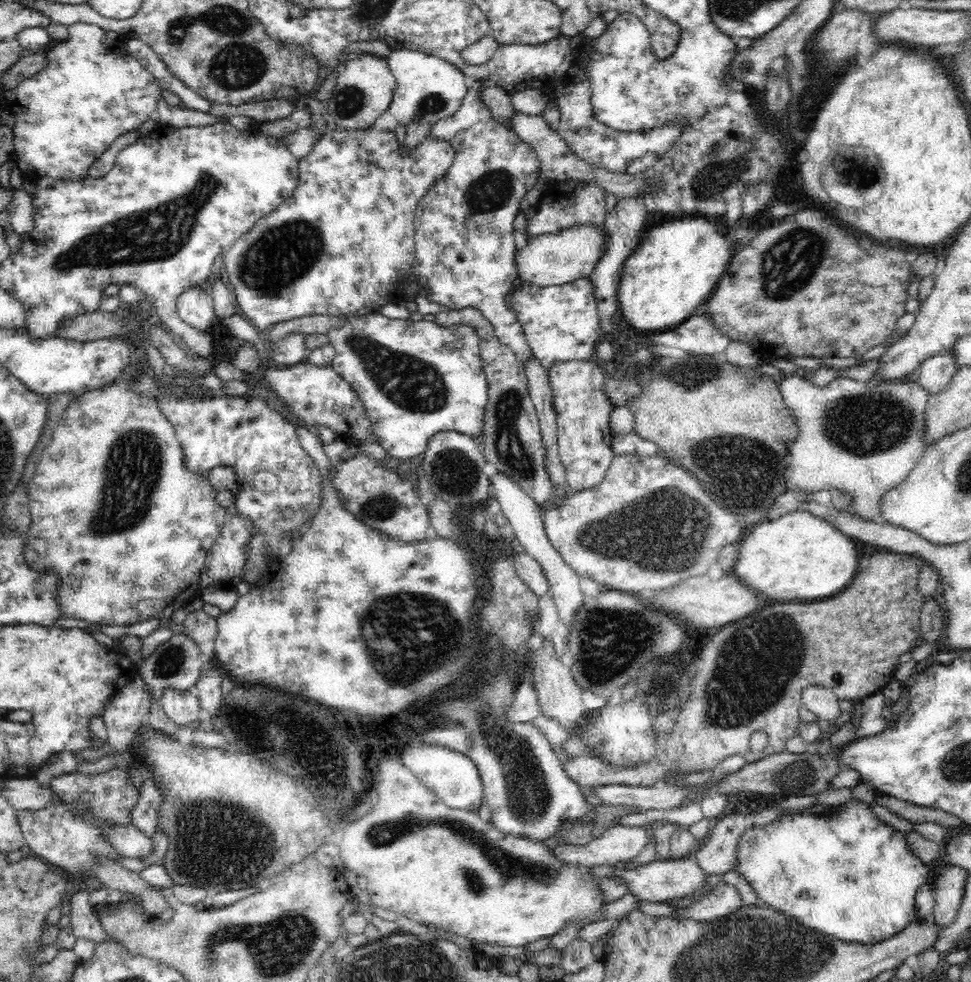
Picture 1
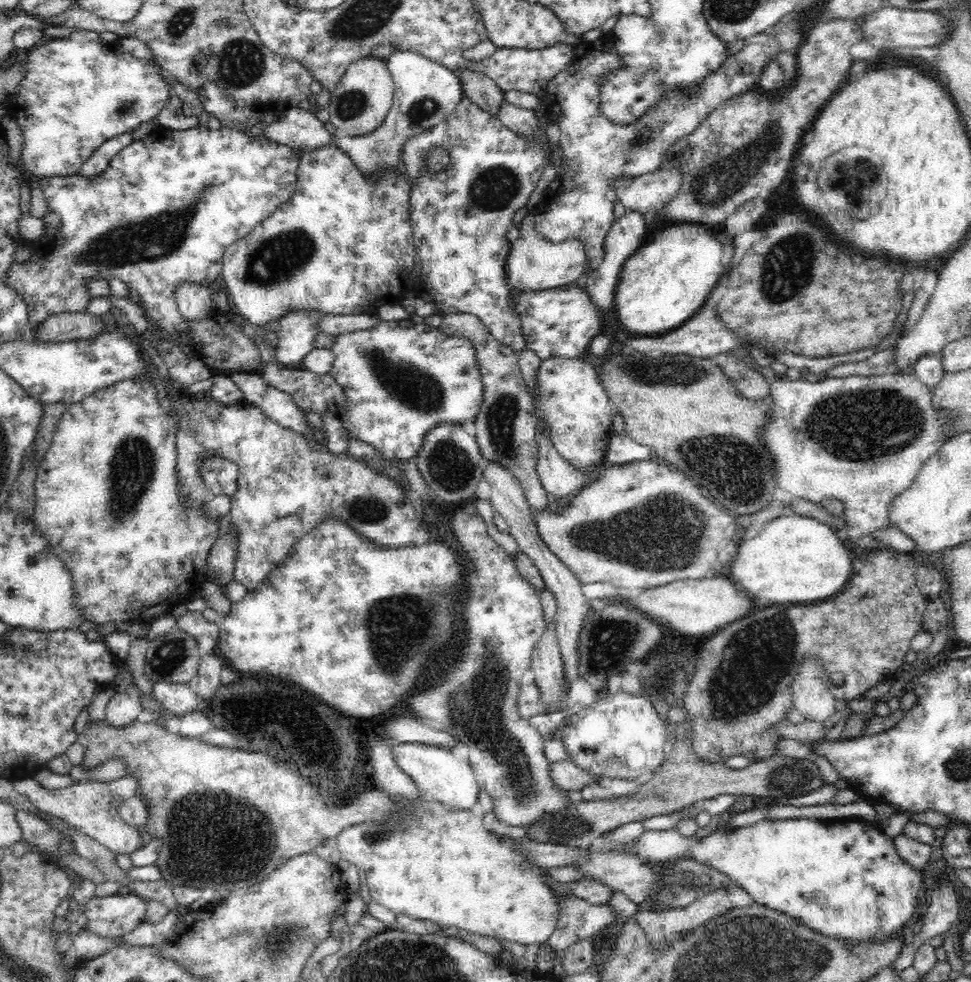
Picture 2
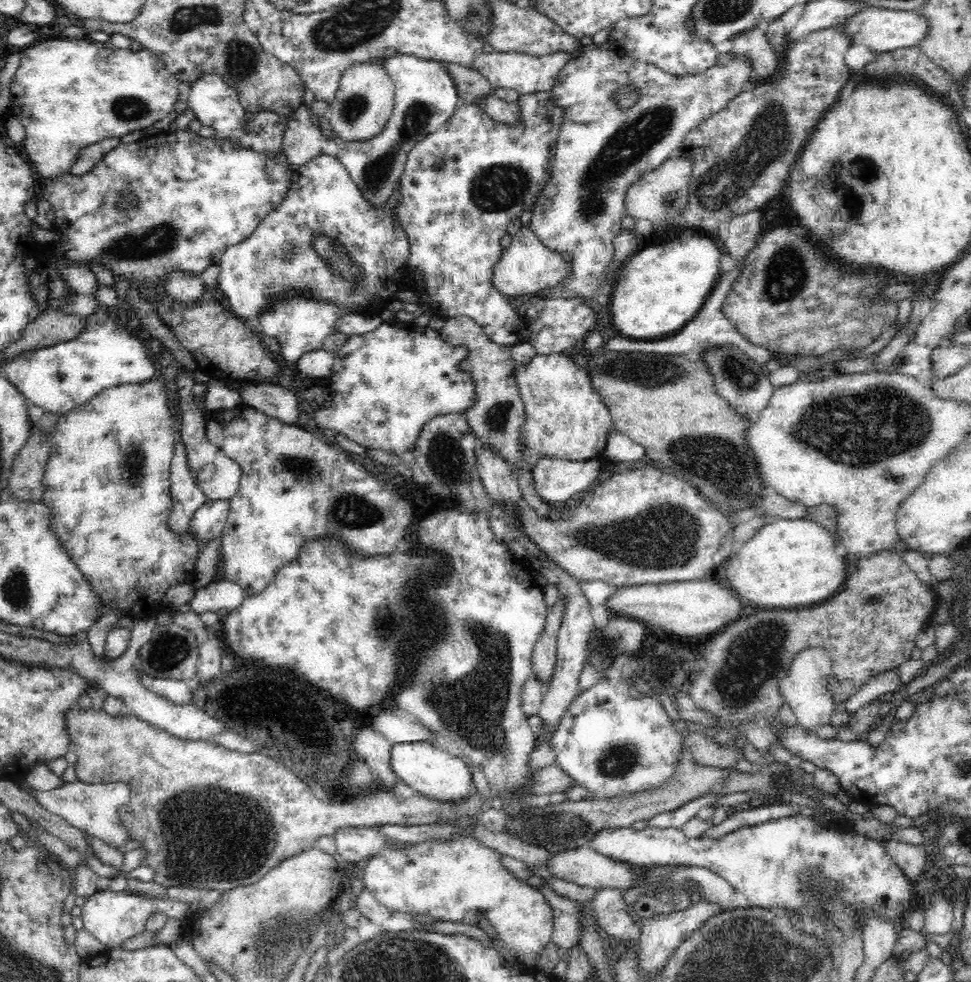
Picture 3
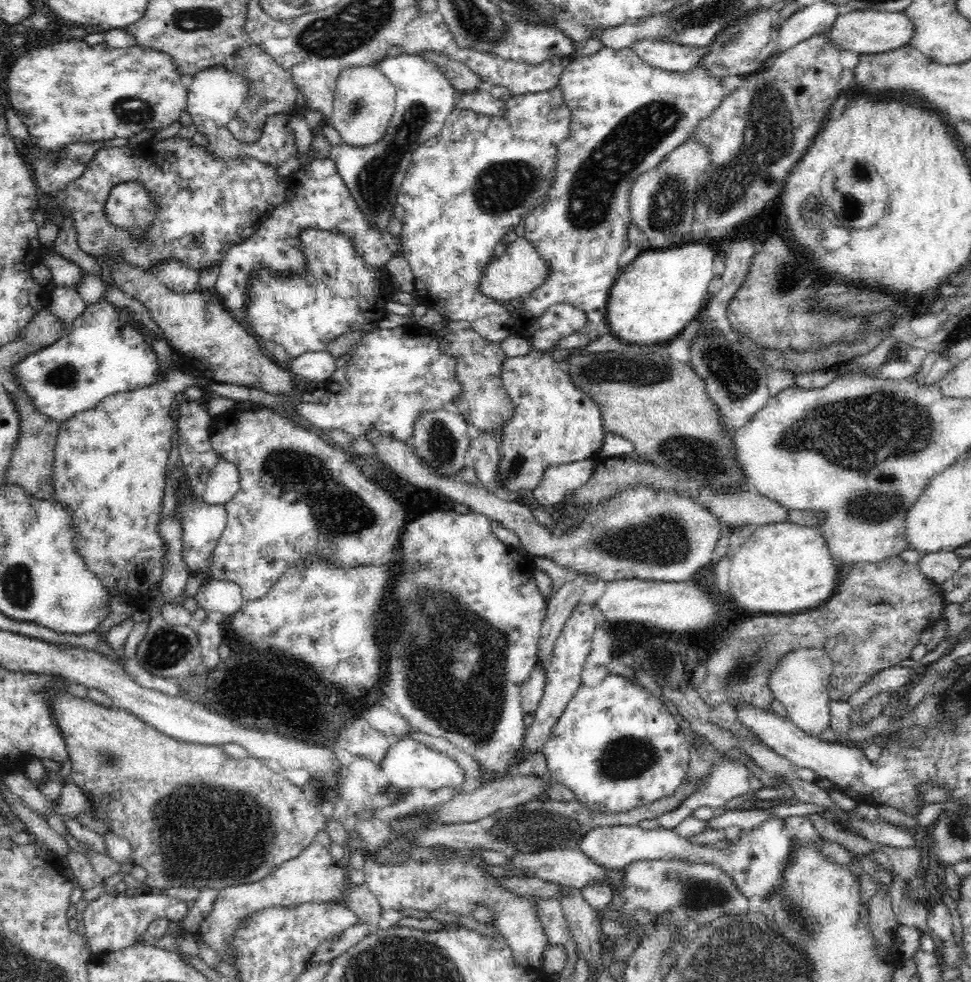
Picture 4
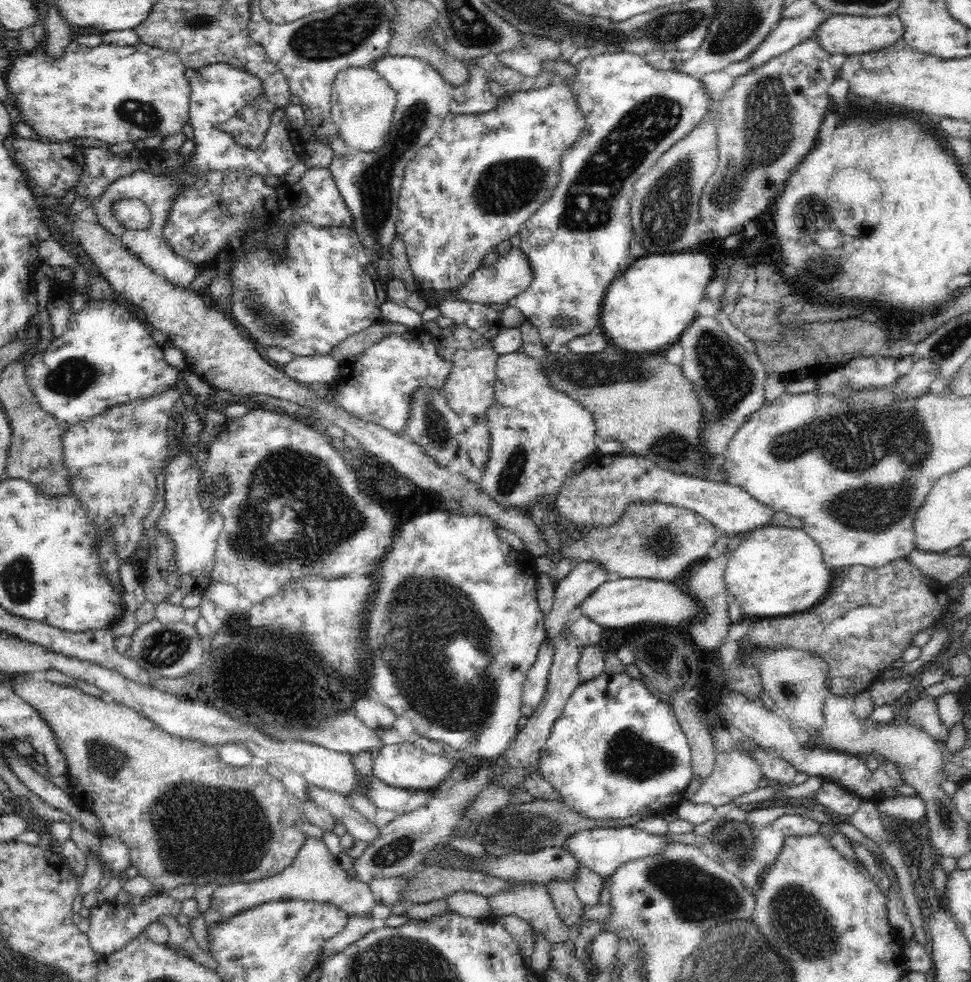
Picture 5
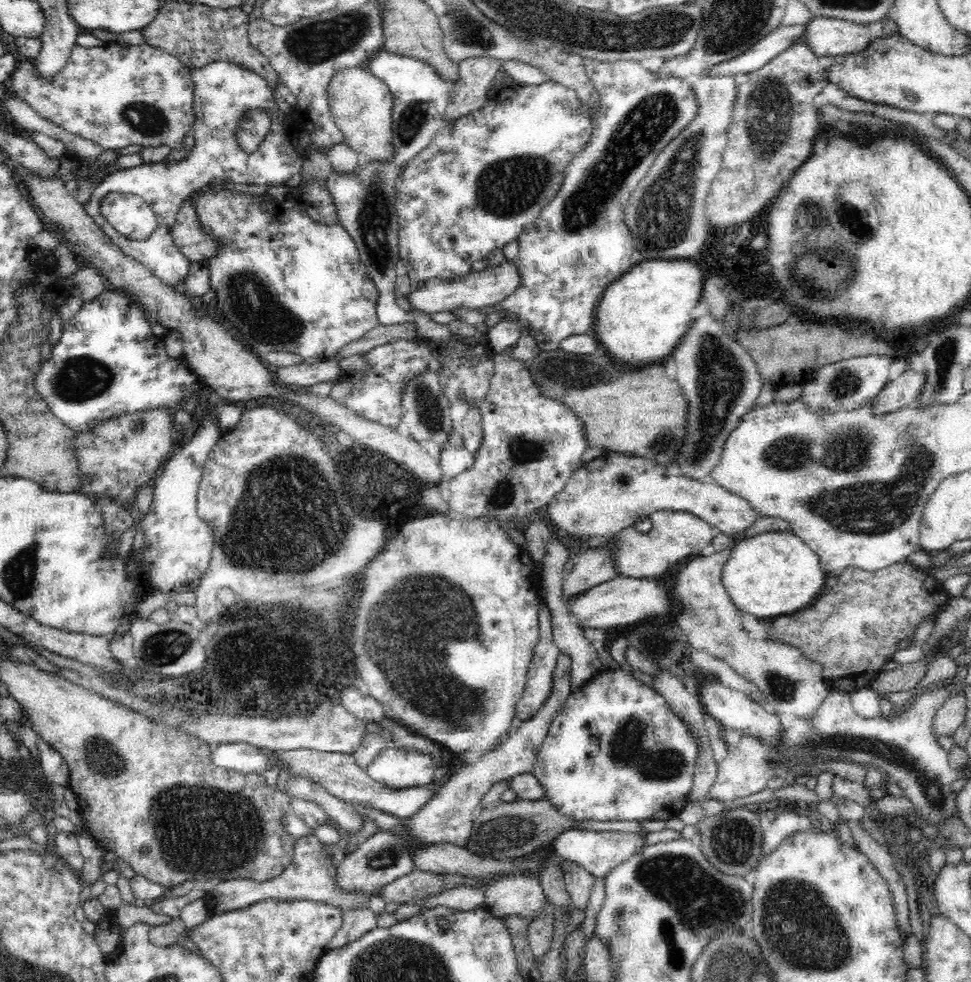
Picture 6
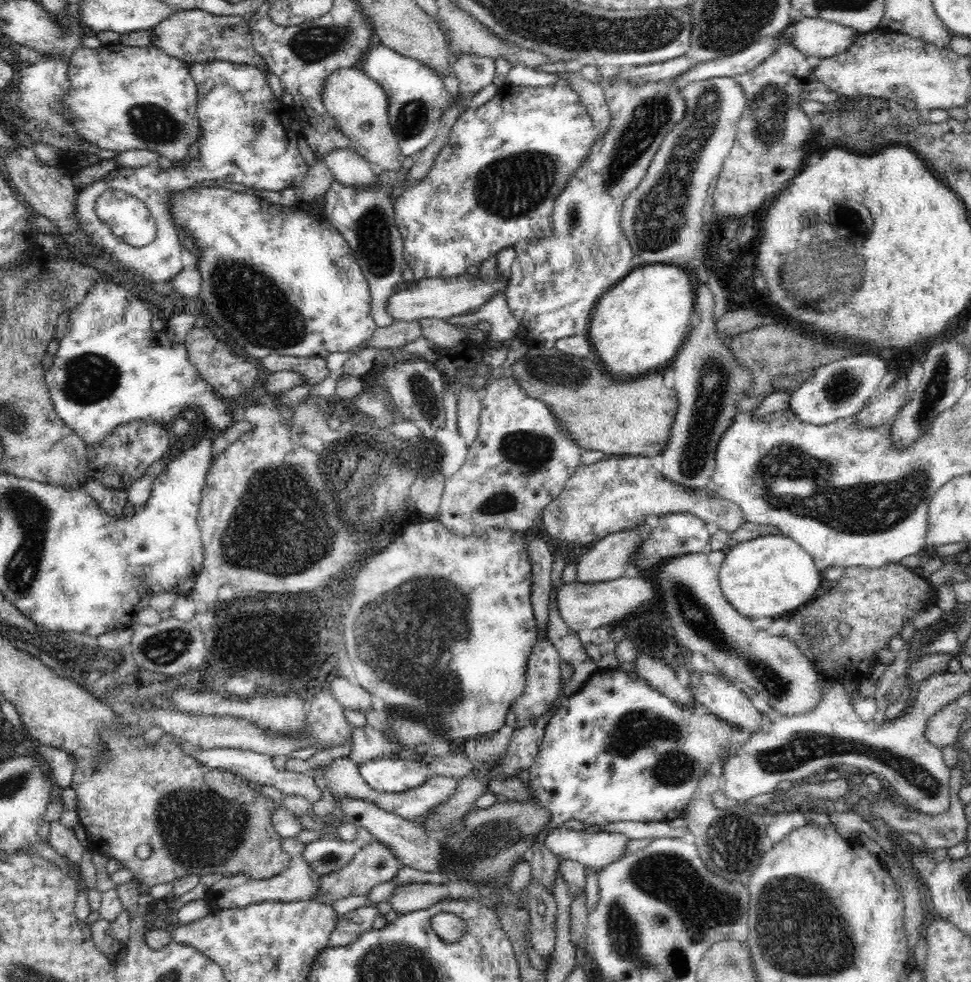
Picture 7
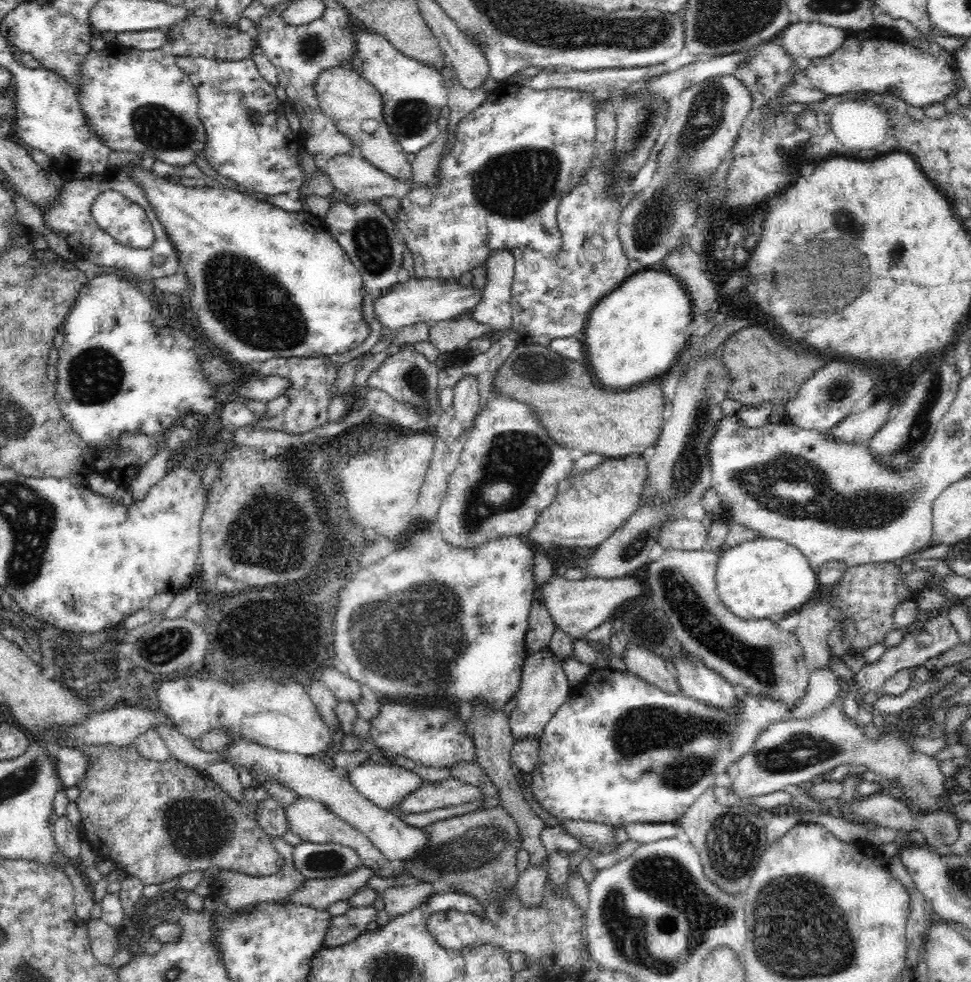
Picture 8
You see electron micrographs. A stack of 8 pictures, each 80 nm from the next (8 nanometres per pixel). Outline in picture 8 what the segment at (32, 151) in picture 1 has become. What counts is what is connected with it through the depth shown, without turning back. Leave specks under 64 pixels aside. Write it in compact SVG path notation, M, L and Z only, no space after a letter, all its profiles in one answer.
M117 43L108 45L105 50L93 51L90 50L85 56L85 62L81 65L81 83L82 88L78 94L78 103L80 103L80 110L84 111L84 118L88 121L88 127L99 137L99 140L104 142L105 146L108 146L111 151L116 152L140 152L152 156L155 160L161 160L170 164L170 166L188 166L192 164L194 159L200 152L204 152L207 142L207 135L204 128L202 119L197 115L199 96L195 84L192 84L190 79L184 70L180 69L180 66L176 65L178 58L166 49L156 49L142 51L136 48L127 48Z

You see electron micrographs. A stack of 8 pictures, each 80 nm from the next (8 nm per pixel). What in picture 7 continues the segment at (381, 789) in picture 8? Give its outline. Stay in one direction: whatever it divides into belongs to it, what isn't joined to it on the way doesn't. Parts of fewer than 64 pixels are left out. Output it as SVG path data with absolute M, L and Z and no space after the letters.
M399 754L392 755L358 765L361 779L372 790L400 794L419 787L432 775L427 760L422 758L408 760L400 758Z

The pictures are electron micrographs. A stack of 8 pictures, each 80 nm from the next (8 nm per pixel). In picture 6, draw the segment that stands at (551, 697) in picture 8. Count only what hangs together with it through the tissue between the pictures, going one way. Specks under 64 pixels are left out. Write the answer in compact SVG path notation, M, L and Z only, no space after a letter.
M544 594L540 598L539 609L539 641L536 643L532 655L524 692L516 705L515 716L521 721L534 716L544 700L548 700L548 696L552 692L552 676L554 676L559 654L559 648L553 641L552 615L547 609Z

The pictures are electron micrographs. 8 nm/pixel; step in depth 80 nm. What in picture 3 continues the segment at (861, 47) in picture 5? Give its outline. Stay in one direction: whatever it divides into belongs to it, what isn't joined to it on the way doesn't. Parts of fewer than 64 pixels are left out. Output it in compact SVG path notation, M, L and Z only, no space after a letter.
M866 7L840 25L856 47L868 47L876 53L919 47L928 34L928 19L914 11L894 11L886 8Z

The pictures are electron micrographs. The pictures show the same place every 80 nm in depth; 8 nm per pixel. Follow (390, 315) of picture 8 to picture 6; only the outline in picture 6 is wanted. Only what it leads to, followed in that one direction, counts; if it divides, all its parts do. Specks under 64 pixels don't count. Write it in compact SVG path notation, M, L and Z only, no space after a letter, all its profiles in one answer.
M504 260L498 266L486 267L482 271L470 271L468 275L462 276L452 282L444 282L432 279L428 282L414 286L410 294L405 297L398 297L397 300L406 303L404 309L419 310L424 314L431 315L434 312L452 312L454 308L482 308L494 306L510 296L519 287L520 272L516 270L513 260Z

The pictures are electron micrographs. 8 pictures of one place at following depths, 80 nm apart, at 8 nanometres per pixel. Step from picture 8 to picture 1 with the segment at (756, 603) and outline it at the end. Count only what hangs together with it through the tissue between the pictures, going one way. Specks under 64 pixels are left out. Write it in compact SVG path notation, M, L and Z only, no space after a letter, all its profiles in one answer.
M799 509L778 520L756 524L750 534L742 537L737 545L739 557L732 568L732 574L772 602L810 602L814 598L822 600L826 596L838 594L850 584L852 576L858 572L856 568L859 568L861 544L857 540L842 534L828 521Z

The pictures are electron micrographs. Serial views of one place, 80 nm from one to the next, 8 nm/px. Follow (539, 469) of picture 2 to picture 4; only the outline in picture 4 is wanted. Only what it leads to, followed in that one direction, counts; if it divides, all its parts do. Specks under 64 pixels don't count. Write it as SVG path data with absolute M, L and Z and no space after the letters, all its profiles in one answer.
M590 457L548 468L530 499L543 508L562 503L566 495L574 492L576 488L580 489L580 486L586 486L592 476L594 463L595 458Z

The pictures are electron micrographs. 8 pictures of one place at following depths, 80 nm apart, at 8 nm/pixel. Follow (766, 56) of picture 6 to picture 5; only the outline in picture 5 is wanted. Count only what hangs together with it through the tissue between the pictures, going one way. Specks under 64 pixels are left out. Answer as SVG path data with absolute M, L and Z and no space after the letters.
M813 5L801 18L782 18L775 30L759 44L758 48L748 56L750 71L766 65L771 59L780 56L788 49L794 48L798 43L816 36L818 26L828 18L830 13Z

